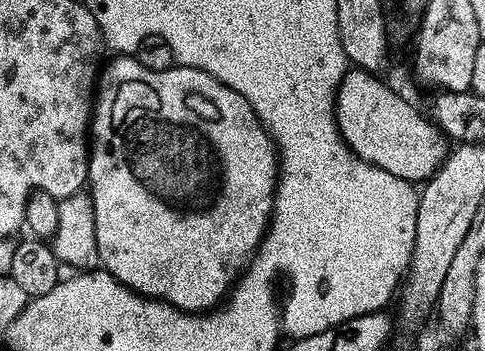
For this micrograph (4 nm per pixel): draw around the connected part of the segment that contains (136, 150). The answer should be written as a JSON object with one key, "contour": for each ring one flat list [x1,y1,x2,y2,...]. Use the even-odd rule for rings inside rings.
{"contour":[[118,55,113,59,115,61,101,70,96,81,96,100,92,105,92,148,88,153,88,192,94,198,98,260,101,268,119,283,136,290,143,297,166,301,185,313,205,313,215,308,242,276,272,220,274,190,278,187,280,168,274,139,256,111,252,111,248,99,208,75,208,71,187,65,178,65,168,71,148,71,148,67,139,63,137,56]]}

